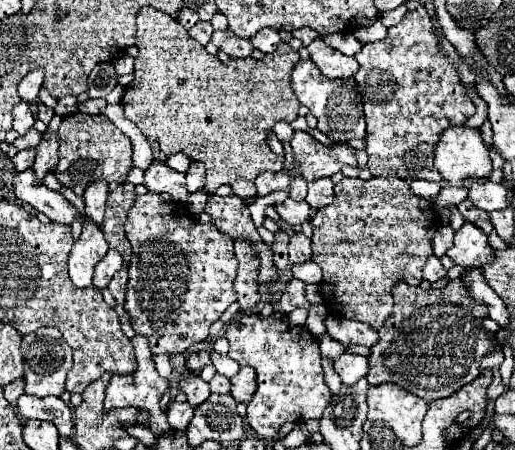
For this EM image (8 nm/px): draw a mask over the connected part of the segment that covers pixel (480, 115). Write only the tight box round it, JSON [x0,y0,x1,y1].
[463,84,487,128]

